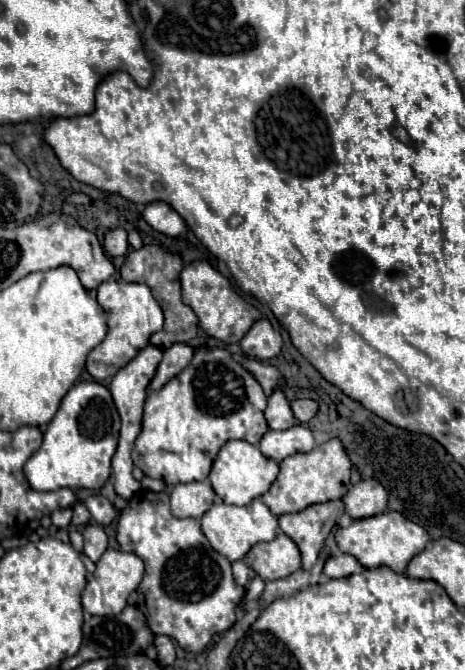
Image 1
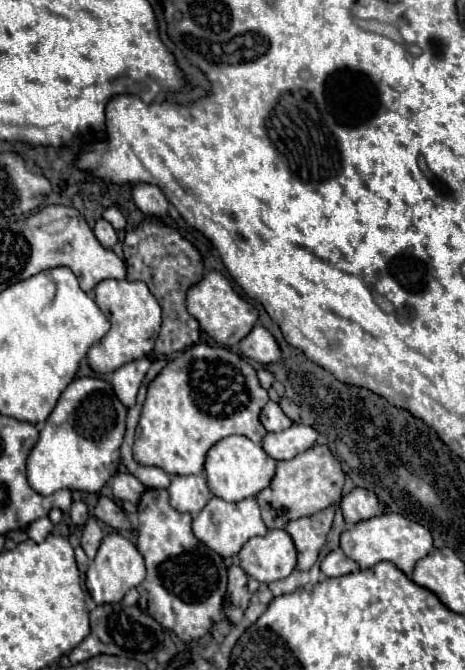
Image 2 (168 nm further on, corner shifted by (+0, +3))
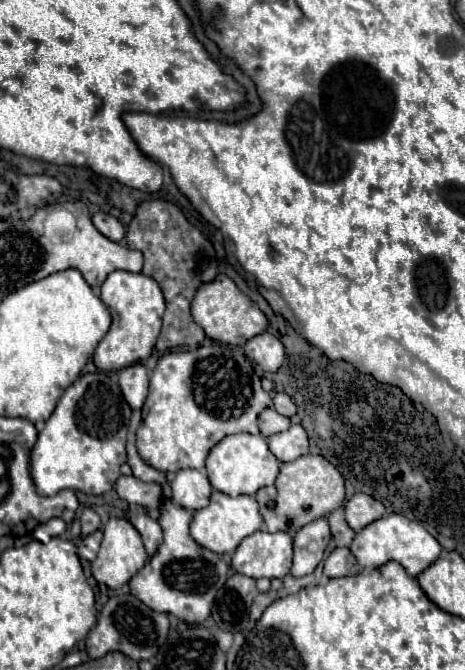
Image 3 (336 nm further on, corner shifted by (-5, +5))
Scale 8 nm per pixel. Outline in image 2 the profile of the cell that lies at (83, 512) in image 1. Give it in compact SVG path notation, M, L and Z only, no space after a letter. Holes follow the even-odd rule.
M74 502L72 508L70 508L70 516L72 516L74 524L78 524L78 526L86 524L86 520L88 520L88 506L84 502Z

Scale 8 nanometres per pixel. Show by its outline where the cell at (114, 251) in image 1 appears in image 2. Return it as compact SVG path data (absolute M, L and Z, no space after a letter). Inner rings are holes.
M98 220L96 222L96 226L94 226L94 234L96 234L96 238L100 240L100 244L104 246L104 248L112 248L116 242L118 242L118 232L112 228L112 224L110 222L106 222L106 220Z

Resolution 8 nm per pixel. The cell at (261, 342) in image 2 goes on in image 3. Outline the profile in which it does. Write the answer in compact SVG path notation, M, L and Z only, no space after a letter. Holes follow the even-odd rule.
M263 332L263 334L247 340L243 350L245 350L245 356L249 360L253 360L255 364L259 364L265 372L277 372L285 358L283 344L269 332Z

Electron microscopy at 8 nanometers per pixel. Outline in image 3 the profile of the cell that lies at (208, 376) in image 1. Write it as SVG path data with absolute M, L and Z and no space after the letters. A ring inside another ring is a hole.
M201 346L195 350L167 352L159 358L149 380L149 396L143 404L143 424L137 428L139 456L161 472L177 472L181 468L205 468L209 450L229 434L249 432L259 434L257 416L271 404L271 396L261 388L261 378L255 374L243 350L229 346Z

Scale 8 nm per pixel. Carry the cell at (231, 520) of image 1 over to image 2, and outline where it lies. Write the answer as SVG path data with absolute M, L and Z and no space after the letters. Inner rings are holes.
M212 498L204 510L192 520L192 532L198 540L202 540L208 548L216 550L222 558L236 556L240 552L240 546L248 542L252 536L264 536L268 528L264 526L264 520L260 516L260 506L254 498L246 498L240 502L226 502L222 498Z

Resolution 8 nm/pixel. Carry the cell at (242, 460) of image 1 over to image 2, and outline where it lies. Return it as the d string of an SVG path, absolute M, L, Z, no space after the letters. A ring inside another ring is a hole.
M228 436L222 438L212 446L212 450L206 456L206 480L214 496L228 500L228 502L238 502L244 498L256 496L260 490L264 490L276 470L276 460L270 458L262 446L254 444L252 440L244 436Z

